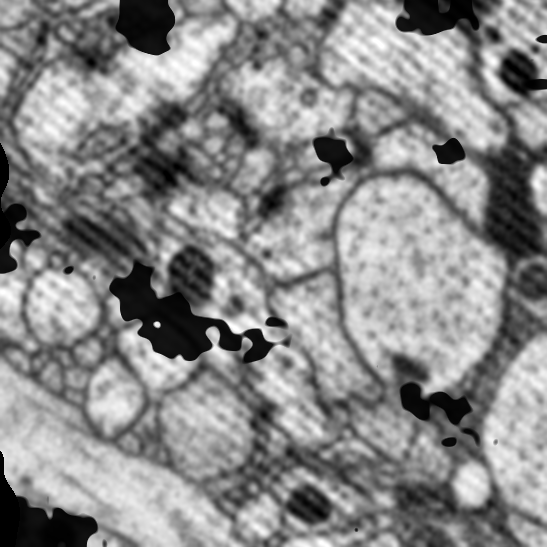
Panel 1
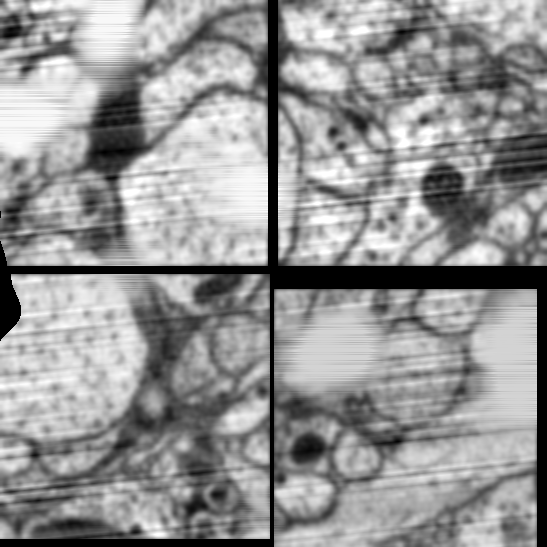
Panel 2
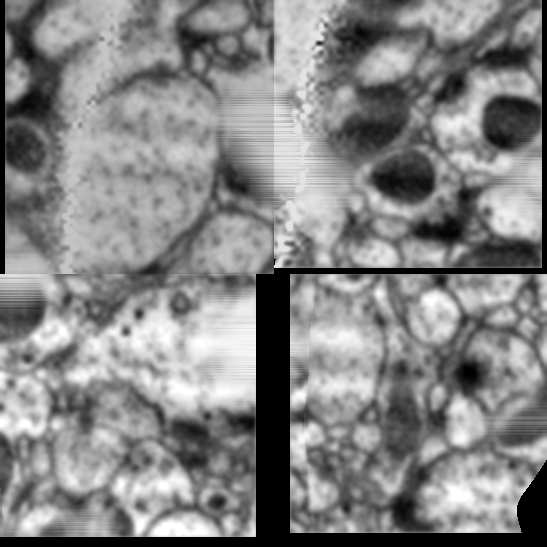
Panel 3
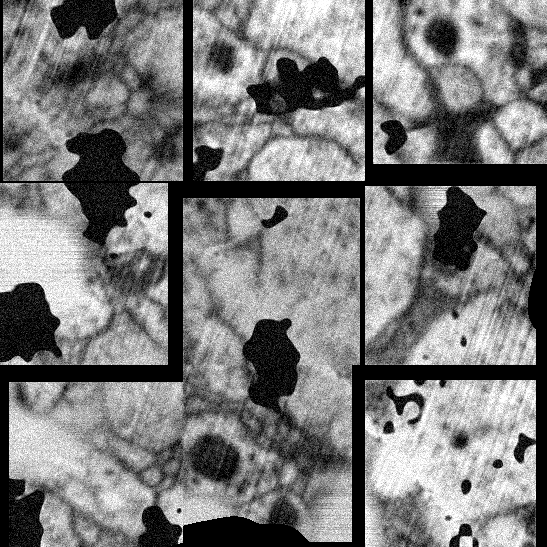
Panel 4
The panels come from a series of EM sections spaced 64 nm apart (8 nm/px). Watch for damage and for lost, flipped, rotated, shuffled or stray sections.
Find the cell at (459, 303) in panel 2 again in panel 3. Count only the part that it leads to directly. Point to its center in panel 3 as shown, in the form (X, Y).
(434, 316)

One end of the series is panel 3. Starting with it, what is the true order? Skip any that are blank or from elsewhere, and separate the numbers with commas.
3, 4, 1, 2

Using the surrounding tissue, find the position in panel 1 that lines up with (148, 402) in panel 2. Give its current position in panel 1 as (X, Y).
(475, 485)

